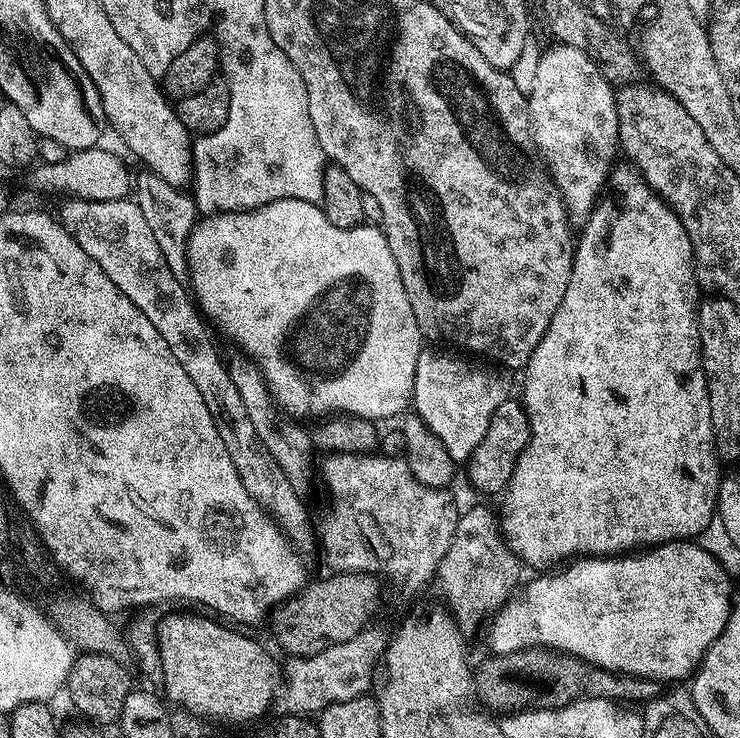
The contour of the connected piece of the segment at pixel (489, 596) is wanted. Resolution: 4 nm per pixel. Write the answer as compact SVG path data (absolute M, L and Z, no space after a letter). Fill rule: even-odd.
M478 506L461 515L450 550L439 563L436 575L437 583L442 583L443 596L452 603L450 612L461 633L471 636L484 618L486 620L488 615L511 599L522 570L523 563L504 539L497 513Z

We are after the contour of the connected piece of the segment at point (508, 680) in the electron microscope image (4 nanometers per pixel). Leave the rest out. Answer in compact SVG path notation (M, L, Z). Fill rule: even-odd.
M539 646L487 659L481 662L480 669L475 669L474 687L477 701L482 702L483 707L492 714L511 714L534 708L565 708L576 700L588 698L631 702L633 705L643 706L662 692L657 681L621 676L598 667L591 660L580 660L566 652Z

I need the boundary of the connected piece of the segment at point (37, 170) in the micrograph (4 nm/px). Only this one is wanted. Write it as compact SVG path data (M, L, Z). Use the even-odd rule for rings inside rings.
M104 146L75 151L63 162L39 163L30 171L32 171L30 174L32 187L44 192L60 192L62 196L77 200L118 201L127 199L134 184L132 173L130 174L125 162L112 151L104 149Z

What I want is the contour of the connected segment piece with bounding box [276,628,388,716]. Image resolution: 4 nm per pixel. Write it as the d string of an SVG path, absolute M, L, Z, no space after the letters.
M375 628L360 631L338 646L332 646L322 654L293 657L284 668L284 683L276 704L279 715L314 716L332 705L365 695L370 689L372 672L379 665L388 645L385 636Z

